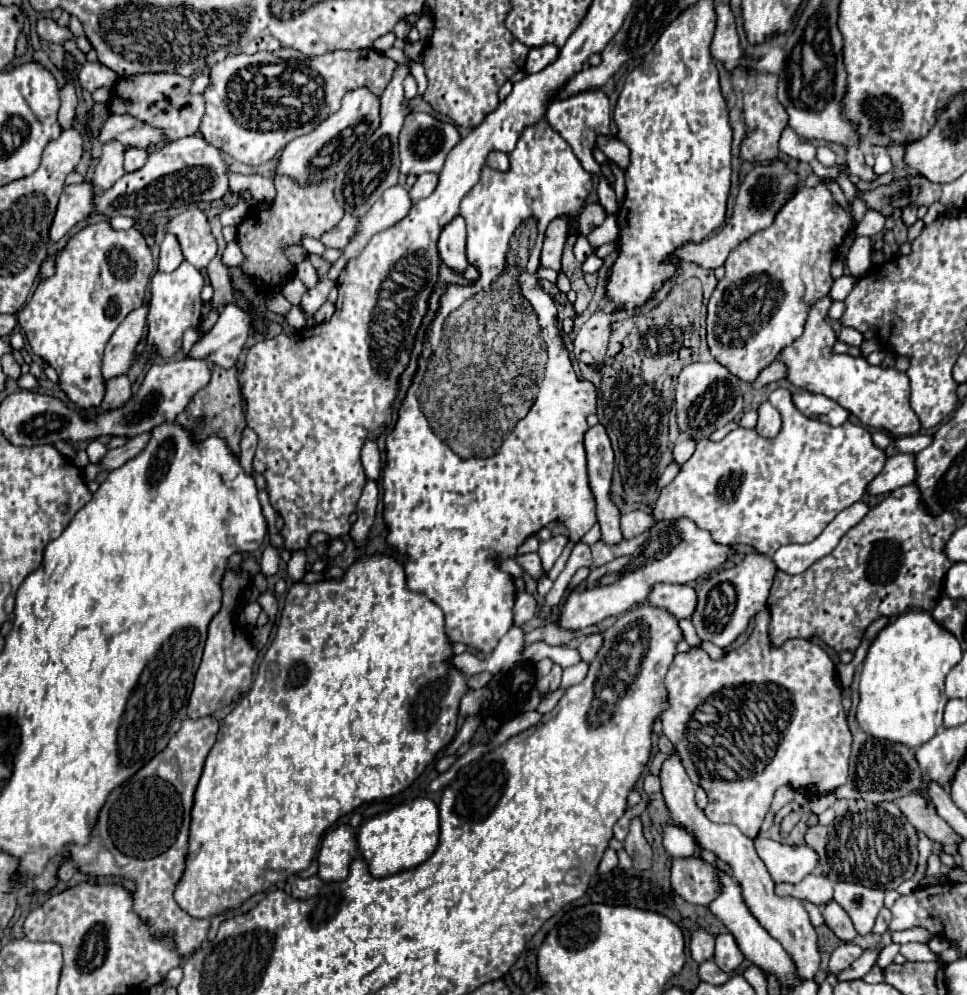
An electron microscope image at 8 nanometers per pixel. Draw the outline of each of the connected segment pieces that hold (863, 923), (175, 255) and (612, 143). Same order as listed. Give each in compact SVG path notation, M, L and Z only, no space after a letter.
M836 883L834 901L850 915L858 935L868 935L878 911L884 907L884 891L856 883Z
M166 235L162 245L160 245L160 259L158 259L158 269L160 271L174 271L180 267L180 263L184 261L180 245L176 243L176 239L172 239L172 235Z
M600 137L598 139L598 145L600 145L600 151L612 159L616 165L620 165L622 171L626 171L626 167L630 165L630 151L624 143L616 141L616 139L608 139L608 137Z

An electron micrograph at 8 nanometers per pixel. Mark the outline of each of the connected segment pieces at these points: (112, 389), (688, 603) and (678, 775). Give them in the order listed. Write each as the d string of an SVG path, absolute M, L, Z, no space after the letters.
M120 375L120 377L106 381L106 395L100 403L100 409L110 411L110 409L116 409L116 407L122 407L132 395L130 389L132 389L132 385L130 385L130 379L126 375Z
M656 583L648 593L648 601L656 607L664 607L672 611L678 619L690 617L696 607L696 591L690 585L672 585L672 583Z
M672 753L664 765L662 765L662 793L666 799L666 805L670 809L670 815L674 823L684 827L700 847L706 851L716 853L718 859L728 863L732 867L732 879L742 887L742 899L748 905L750 913L758 919L758 923L786 949L788 955L792 955L792 961L796 963L796 969L801 979L813 979L818 967L820 967L820 953L818 953L818 939L816 931L808 919L808 913L802 905L802 901L792 897L778 897L774 893L774 881L762 863L762 859L756 855L754 841L748 839L736 825L718 825L708 821L704 811L696 807L694 803L694 783L688 779L680 759L676 753Z

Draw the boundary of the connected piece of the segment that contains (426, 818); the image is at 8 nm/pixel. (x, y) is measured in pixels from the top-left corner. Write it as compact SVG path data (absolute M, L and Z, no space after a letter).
M417 797L365 821L358 831L358 849L374 877L388 877L424 863L436 851L439 835L436 803L427 797Z

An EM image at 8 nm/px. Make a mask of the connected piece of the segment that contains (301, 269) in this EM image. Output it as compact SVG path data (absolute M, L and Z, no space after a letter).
M304 259L300 265L296 265L296 277L298 277L308 289L316 287L316 283L318 283L318 275L316 275L314 267L308 263L308 259Z

